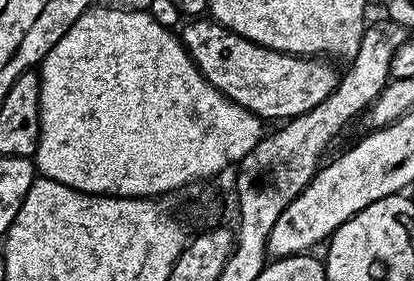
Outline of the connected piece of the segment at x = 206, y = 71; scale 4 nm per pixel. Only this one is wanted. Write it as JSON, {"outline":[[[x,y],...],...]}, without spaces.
{"outline":[[[211,17],[189,18],[179,28],[178,38],[194,65],[202,73],[202,77],[206,77],[206,81],[210,81],[210,85],[214,85],[214,89],[218,89],[218,93],[225,95],[231,103],[242,105],[242,109],[254,113],[261,121],[287,121],[304,115],[310,109],[314,109],[314,105],[322,105],[322,101],[326,101],[326,97],[330,97],[330,93],[334,93],[340,84],[341,72],[336,71],[335,62],[324,57],[301,57],[285,51],[275,51],[234,33],[229,27],[223,27]]]}

